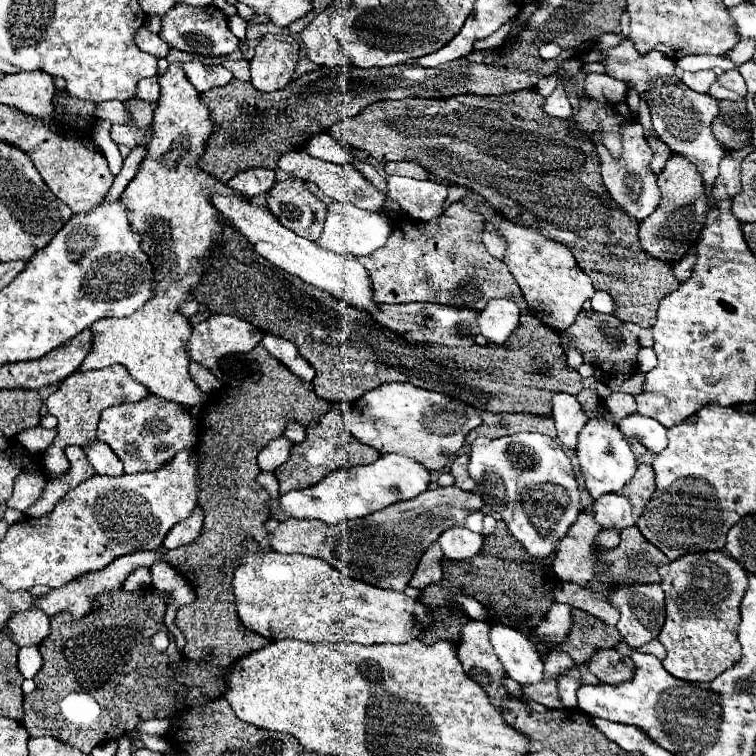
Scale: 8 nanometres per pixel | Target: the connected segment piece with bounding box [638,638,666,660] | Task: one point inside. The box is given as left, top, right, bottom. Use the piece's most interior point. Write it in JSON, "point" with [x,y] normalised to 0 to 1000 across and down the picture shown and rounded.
{"point":[864,856]}

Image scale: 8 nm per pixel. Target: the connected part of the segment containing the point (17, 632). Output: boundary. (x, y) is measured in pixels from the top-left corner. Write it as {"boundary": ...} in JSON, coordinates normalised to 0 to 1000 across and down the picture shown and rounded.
{"boundary":[[[53,807],[24,810],[11,823],[11,831],[16,833],[16,847],[24,854],[53,852],[58,847],[58,841],[63,841],[63,836],[66,836],[66,817],[58,815],[58,810],[53,810]]]}

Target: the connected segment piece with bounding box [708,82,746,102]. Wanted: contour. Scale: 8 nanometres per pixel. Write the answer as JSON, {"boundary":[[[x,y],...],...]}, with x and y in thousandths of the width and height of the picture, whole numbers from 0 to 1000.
{"boundary":[[[944,108],[942,114],[937,119],[937,124],[939,124],[943,130],[948,132],[971,132],[971,135],[987,135],[987,130],[984,127],[979,127],[956,114],[952,114],[948,108]]]}

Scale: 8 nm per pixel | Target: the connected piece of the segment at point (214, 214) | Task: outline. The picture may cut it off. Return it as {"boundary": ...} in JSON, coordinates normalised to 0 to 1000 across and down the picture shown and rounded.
{"boundary":[[[228,82],[209,103],[209,111],[214,114],[214,124],[204,146],[206,180],[201,190],[193,193],[193,206],[180,233],[159,259],[161,270],[169,275],[172,302],[185,310],[185,325],[201,347],[206,376],[201,394],[175,418],[135,421],[122,429],[124,458],[106,489],[164,481],[175,500],[190,508],[201,521],[241,537],[262,537],[270,534],[275,524],[259,513],[249,492],[249,447],[254,429],[235,407],[254,392],[257,378],[267,373],[270,352],[296,317],[296,299],[304,296],[278,262],[288,257],[323,262],[323,257],[262,222],[262,209],[270,204],[270,188],[280,175],[280,161],[272,140],[265,135],[265,124],[249,111],[238,82]]]}

